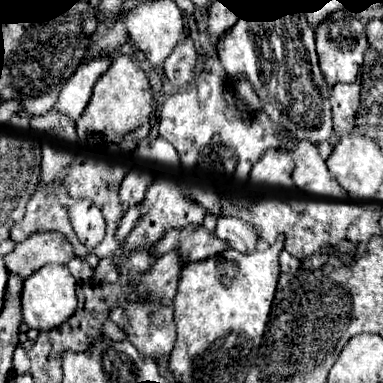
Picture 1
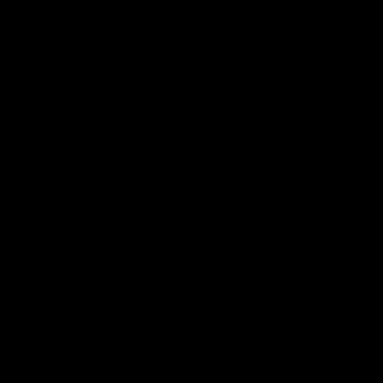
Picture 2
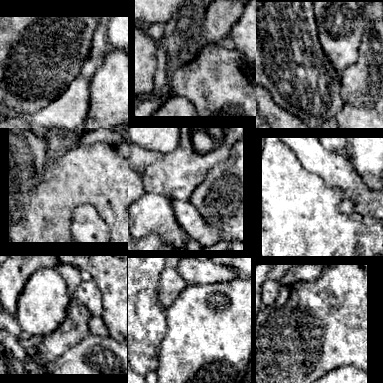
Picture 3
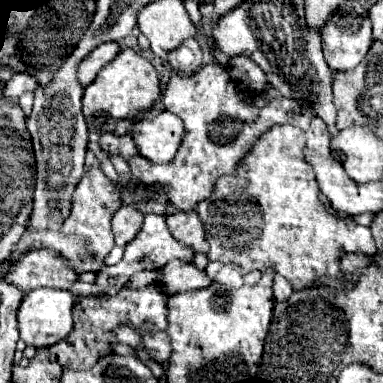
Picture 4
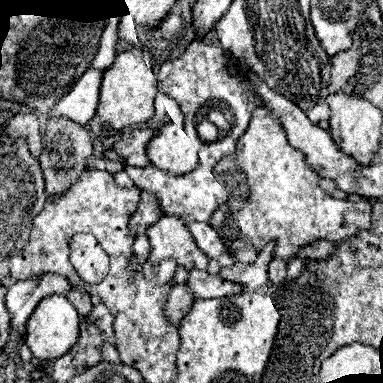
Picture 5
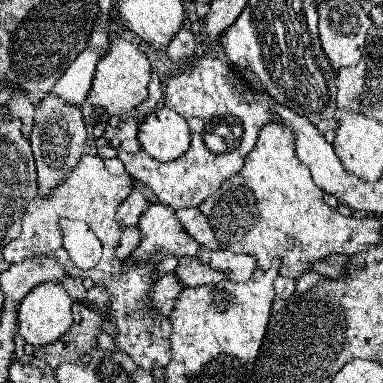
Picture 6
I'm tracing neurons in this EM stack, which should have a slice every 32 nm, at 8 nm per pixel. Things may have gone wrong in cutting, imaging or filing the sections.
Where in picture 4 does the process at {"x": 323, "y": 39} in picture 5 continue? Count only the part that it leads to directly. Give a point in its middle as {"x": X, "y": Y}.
{"x": 346, "y": 40}

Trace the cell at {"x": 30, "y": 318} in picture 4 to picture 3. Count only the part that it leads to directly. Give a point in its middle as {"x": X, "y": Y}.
{"x": 43, "y": 306}

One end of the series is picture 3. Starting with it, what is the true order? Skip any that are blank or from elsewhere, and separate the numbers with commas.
3, 5, 6, 1, 4

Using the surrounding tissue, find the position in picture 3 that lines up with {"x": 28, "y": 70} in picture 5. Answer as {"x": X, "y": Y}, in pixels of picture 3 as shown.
{"x": 20, "y": 71}

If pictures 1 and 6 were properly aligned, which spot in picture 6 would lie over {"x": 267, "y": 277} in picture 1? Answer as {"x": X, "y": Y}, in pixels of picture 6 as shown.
{"x": 261, "y": 304}

